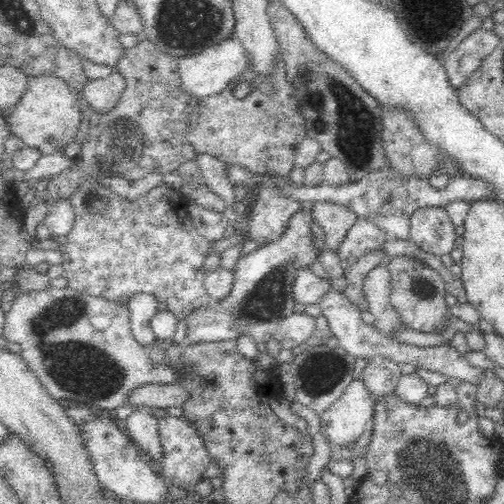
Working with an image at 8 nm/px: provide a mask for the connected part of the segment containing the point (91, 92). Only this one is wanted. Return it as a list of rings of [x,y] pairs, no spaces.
[[[112,68],[108,76],[88,82],[88,86],[84,88],[84,100],[96,114],[100,114],[102,110],[110,110],[124,94],[124,90],[126,90],[126,76],[118,68]]]

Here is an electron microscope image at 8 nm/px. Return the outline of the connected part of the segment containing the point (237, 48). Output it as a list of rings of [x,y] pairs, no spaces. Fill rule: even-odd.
[[[230,32],[224,40],[212,44],[212,46],[206,46],[200,54],[178,60],[182,88],[184,88],[184,92],[188,92],[200,100],[222,94],[230,84],[236,84],[236,78],[240,74],[244,74],[248,62],[250,62],[250,58],[248,58],[244,44],[238,40],[238,36],[234,32]]]

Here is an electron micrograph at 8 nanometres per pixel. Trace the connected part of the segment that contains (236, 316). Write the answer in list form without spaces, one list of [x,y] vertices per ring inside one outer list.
[[[302,210],[292,216],[288,230],[282,234],[280,240],[262,246],[260,250],[240,258],[232,270],[234,284],[226,298],[220,302],[210,300],[208,306],[200,306],[192,310],[192,314],[186,318],[182,328],[186,328],[186,338],[182,344],[186,346],[200,346],[208,342],[238,342],[240,336],[250,336],[256,346],[262,346],[274,338],[274,332],[278,330],[280,322],[294,312],[296,300],[292,294],[294,284],[294,272],[296,268],[310,268],[312,262],[318,256],[318,250],[312,246],[310,240],[310,224],[312,216],[308,210]]]

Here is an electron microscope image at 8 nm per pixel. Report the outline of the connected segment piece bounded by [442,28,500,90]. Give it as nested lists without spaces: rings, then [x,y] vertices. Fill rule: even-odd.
[[[476,30],[464,38],[458,48],[442,64],[446,70],[448,84],[454,90],[460,90],[466,80],[482,66],[482,62],[494,52],[500,38],[492,30]]]

